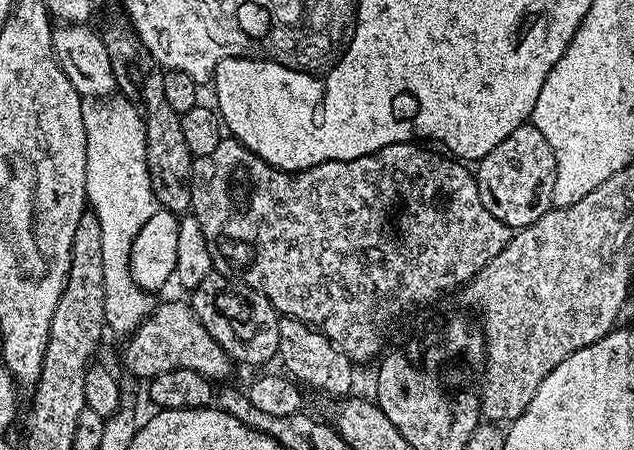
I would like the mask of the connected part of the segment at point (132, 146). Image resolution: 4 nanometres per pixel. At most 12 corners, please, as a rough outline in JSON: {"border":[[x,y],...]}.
{"border":[[86,100],[85,195],[103,233],[105,323],[128,335],[155,308],[129,270],[159,210],[145,118]]}

